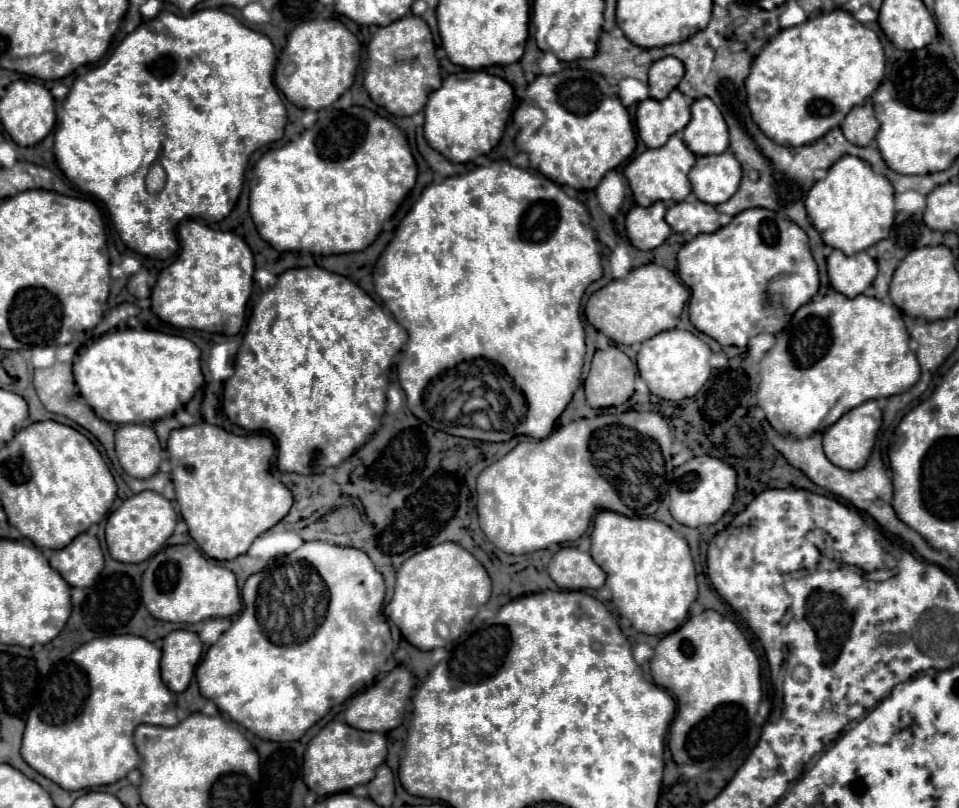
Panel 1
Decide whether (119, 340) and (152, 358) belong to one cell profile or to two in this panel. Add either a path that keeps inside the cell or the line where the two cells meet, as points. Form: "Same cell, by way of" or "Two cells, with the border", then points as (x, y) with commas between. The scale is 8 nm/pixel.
Same cell, by way of (114, 344), (129, 358), (143, 352)

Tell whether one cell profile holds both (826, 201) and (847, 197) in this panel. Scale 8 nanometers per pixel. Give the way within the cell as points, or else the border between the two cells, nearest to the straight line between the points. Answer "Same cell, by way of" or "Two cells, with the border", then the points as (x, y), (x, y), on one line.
Same cell, by way of (837, 203)

